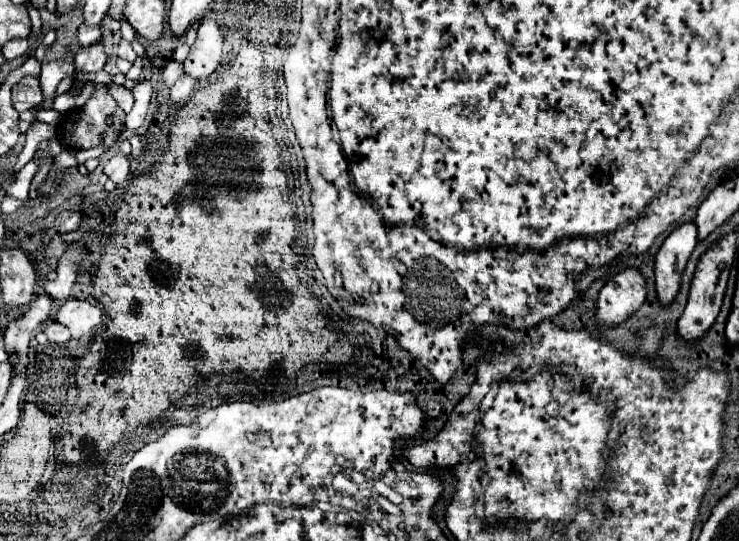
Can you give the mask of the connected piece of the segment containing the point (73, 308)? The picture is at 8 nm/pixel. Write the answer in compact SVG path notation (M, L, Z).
M69 299L61 305L55 319L65 325L75 339L91 333L97 325L103 321L103 311L97 305L91 305L87 301Z

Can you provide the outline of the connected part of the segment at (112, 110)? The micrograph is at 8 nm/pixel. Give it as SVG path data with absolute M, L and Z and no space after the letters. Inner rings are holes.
M97 83L97 89L95 89L88 102L85 103L81 113L72 113L62 122L59 126L59 137L67 147L71 145L71 147L77 147L77 149L91 149L91 147L111 149L115 145L115 141L119 139L119 133L125 125L125 113L117 107L117 103L110 95L109 89L101 83ZM109 117L111 117L111 123L107 123Z

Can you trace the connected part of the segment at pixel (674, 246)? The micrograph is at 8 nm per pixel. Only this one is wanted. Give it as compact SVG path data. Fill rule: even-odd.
M685 223L677 227L661 245L655 257L655 285L659 305L669 307L677 297L685 263L695 245L697 245L695 223Z

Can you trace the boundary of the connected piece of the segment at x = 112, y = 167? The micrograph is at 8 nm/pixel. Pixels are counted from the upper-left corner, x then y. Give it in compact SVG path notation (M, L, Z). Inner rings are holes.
M125 155L111 157L107 161L107 165L105 165L105 175L109 179L113 179L117 185L121 185L127 179L127 175L129 175L129 159Z

